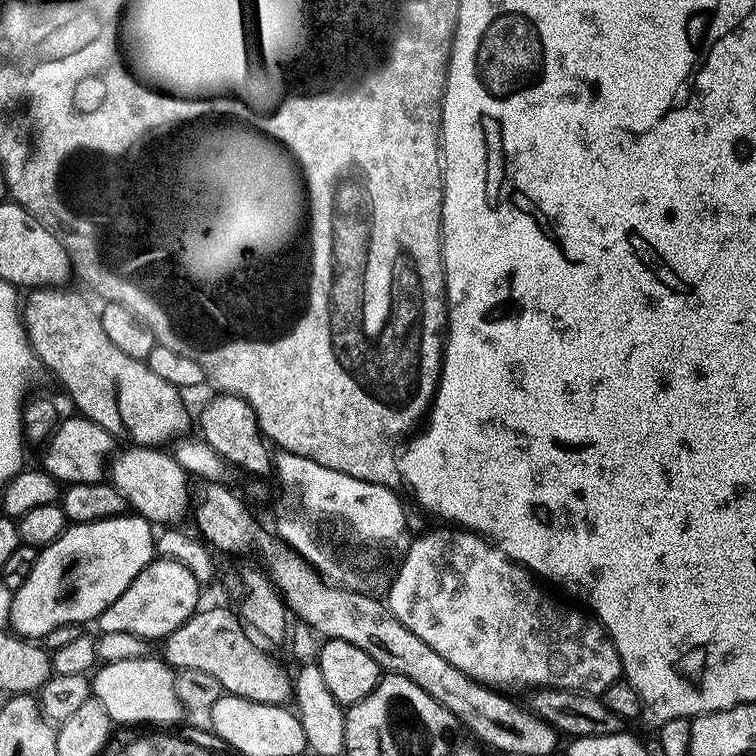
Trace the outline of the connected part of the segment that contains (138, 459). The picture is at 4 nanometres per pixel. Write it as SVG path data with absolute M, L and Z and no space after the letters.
M132 446L132 447L129 447L129 449L130 449L129 452L122 453L123 451L121 451L119 455L117 455L115 459L111 461L110 482L112 483L112 485L116 487L119 490L119 492L121 492L122 495L124 495L125 498L128 499L129 505L131 505L131 507L135 509L135 511L139 513L139 515L143 516L145 520L151 522L153 525L156 525L156 526L159 526L159 524L166 524L162 526L182 525L180 523L183 522L184 515L186 515L187 512L189 515L189 512L190 512L190 504L188 508L188 482L190 482L190 475L188 474L188 472L185 469L183 469L182 466L180 466L178 462L175 461L175 458L167 451L161 450L159 448L142 448L139 446Z

